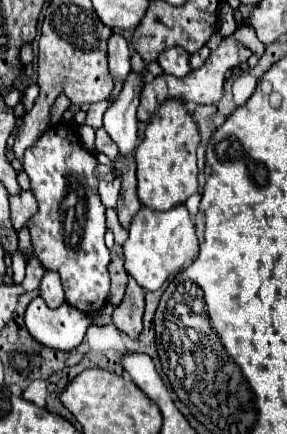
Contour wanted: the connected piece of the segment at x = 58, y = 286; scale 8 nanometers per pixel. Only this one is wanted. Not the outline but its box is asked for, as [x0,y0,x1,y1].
[40,270,64,308]

